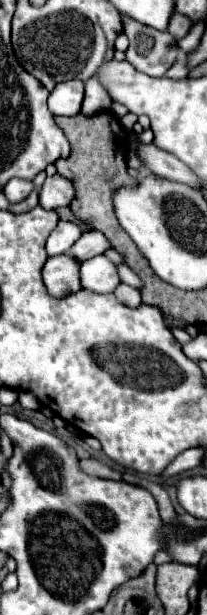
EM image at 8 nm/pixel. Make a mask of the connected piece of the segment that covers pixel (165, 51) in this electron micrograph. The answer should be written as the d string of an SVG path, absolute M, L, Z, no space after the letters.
M128 18L124 24L124 34L130 40L126 60L148 76L164 76L180 56L178 42L168 32L158 32Z

